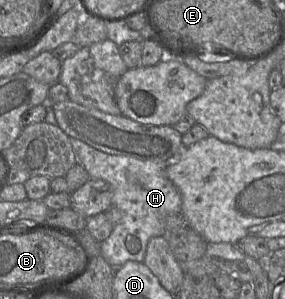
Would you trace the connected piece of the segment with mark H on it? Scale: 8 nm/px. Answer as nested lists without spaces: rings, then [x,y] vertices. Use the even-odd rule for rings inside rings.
[[[69,137],[76,163],[83,165],[89,178],[101,179],[112,188],[112,205],[122,213],[110,236],[100,243],[100,255],[113,268],[127,261],[143,262],[149,240],[165,236],[165,219],[181,213],[181,194],[166,174],[168,162],[141,160],[135,157],[114,155],[99,151],[85,142]]]

